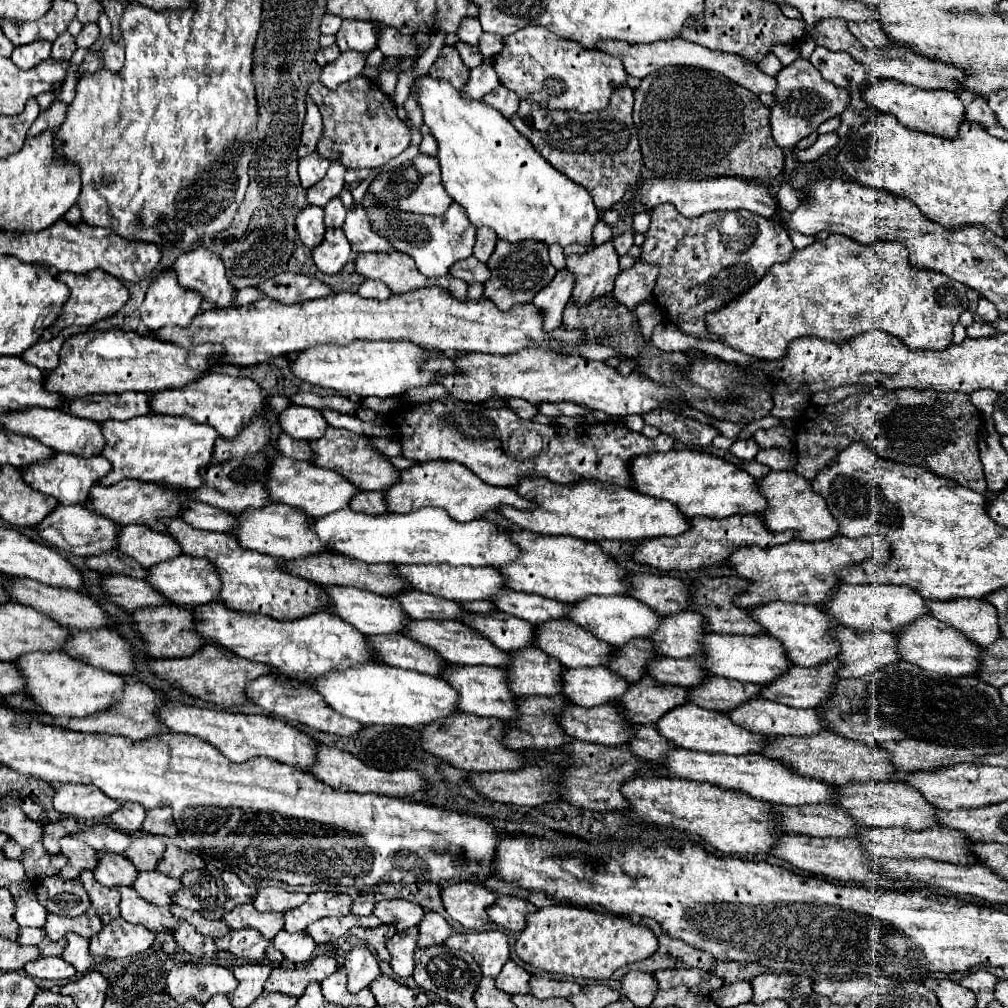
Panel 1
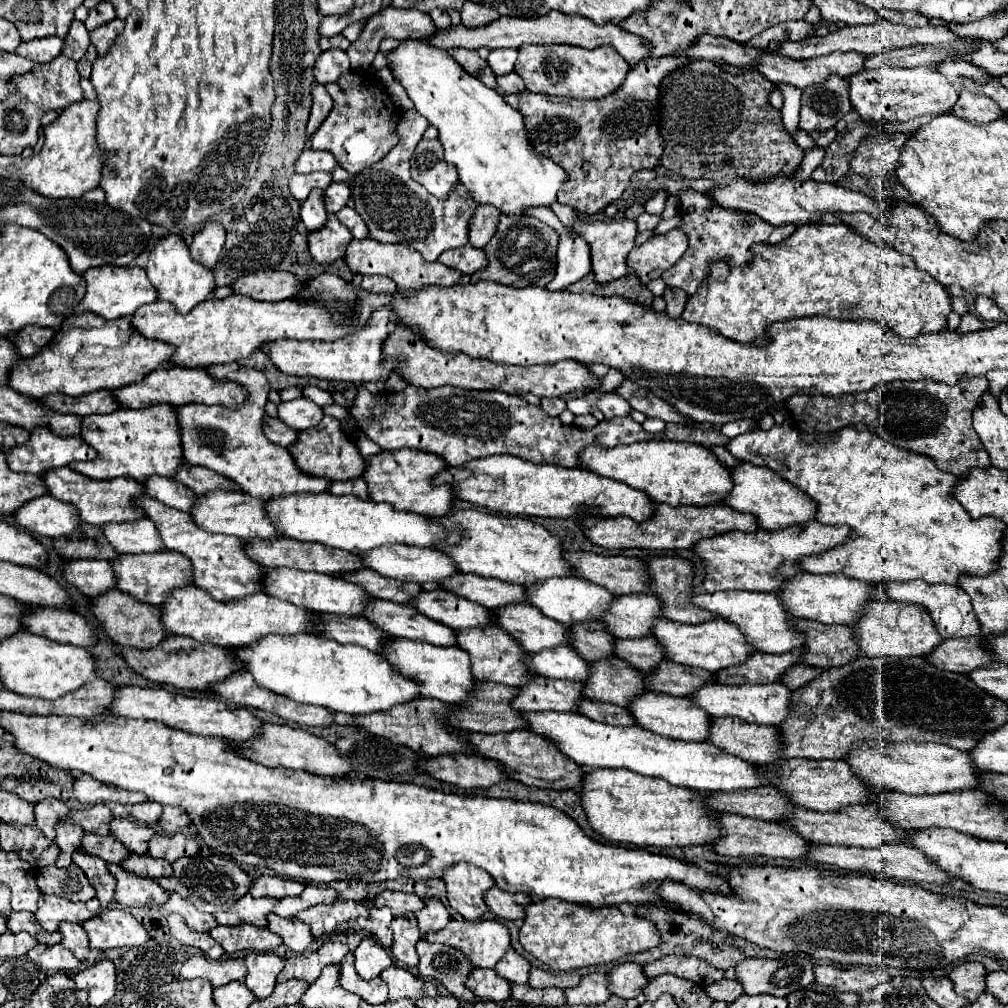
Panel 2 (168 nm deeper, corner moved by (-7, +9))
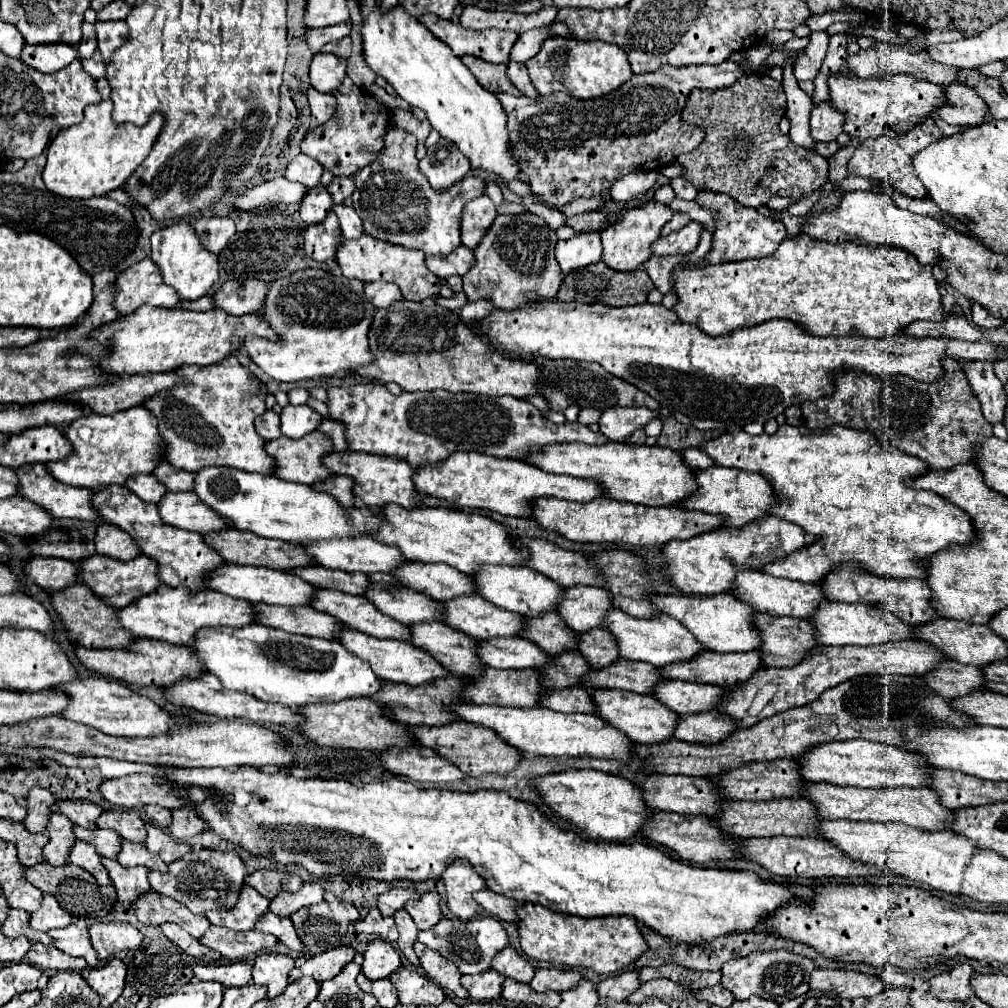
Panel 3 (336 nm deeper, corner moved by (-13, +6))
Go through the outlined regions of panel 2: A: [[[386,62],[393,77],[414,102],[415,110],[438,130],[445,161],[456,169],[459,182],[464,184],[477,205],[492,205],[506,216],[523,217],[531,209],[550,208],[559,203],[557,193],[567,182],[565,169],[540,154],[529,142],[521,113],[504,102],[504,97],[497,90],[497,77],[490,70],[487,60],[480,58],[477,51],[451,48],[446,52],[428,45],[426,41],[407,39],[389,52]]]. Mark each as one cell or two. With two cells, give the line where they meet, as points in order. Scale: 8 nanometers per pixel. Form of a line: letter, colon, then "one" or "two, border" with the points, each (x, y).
A: two, border (446, 53), (470, 74), (488, 87), (496, 90)

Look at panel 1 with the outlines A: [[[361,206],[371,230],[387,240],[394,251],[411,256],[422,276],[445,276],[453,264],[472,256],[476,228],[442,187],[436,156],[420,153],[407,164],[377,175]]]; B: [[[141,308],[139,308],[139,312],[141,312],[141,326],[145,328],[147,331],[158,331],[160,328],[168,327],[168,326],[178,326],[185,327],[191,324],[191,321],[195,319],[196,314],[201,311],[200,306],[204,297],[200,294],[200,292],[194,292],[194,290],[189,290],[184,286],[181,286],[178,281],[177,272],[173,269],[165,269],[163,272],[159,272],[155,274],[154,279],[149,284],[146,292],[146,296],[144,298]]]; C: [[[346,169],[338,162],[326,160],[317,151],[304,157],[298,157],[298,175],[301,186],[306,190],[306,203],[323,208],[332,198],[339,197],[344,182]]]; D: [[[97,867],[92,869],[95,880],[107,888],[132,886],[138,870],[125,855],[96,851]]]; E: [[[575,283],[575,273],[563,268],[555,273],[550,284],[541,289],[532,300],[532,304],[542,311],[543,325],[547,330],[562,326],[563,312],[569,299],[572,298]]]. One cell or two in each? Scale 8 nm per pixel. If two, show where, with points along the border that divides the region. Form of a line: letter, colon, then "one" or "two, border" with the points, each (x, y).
A: two, border (368, 191), (390, 208), (431, 215), (443, 213), (453, 200)
B: one
C: two, border (331, 162), (325, 175), (306, 190)
D: one
E: one

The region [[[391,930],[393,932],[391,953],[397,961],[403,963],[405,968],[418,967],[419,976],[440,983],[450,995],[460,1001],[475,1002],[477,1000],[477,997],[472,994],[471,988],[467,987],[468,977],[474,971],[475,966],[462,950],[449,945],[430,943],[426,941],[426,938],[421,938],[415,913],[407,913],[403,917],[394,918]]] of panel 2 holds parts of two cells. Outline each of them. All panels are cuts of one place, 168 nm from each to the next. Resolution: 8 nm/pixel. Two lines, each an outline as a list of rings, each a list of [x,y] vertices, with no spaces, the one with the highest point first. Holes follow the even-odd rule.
[[[415,913],[394,918],[391,930],[393,932],[392,955],[397,961],[401,961],[405,968],[417,967],[419,955],[416,953],[415,946],[421,939],[421,934]]]
[[[426,938],[416,942],[416,953],[419,955],[419,976],[443,985],[450,995],[460,1001],[475,1002],[477,997],[467,987],[467,980],[474,971],[472,961],[457,947],[430,943]]]

